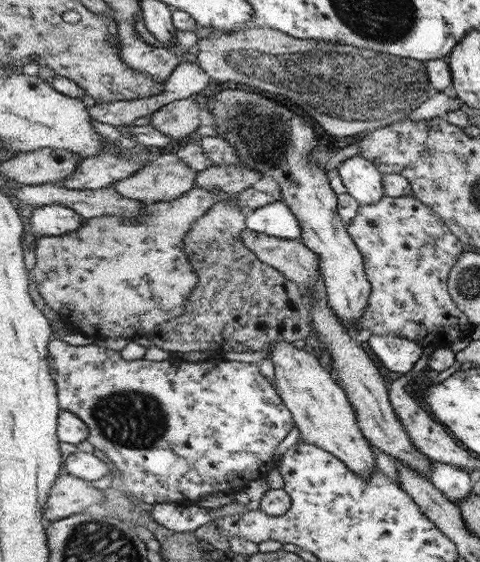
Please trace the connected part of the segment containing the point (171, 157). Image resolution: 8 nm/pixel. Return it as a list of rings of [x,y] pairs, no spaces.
[[[169,153],[113,187],[129,199],[149,203],[171,201],[195,187],[197,173],[177,154]]]

